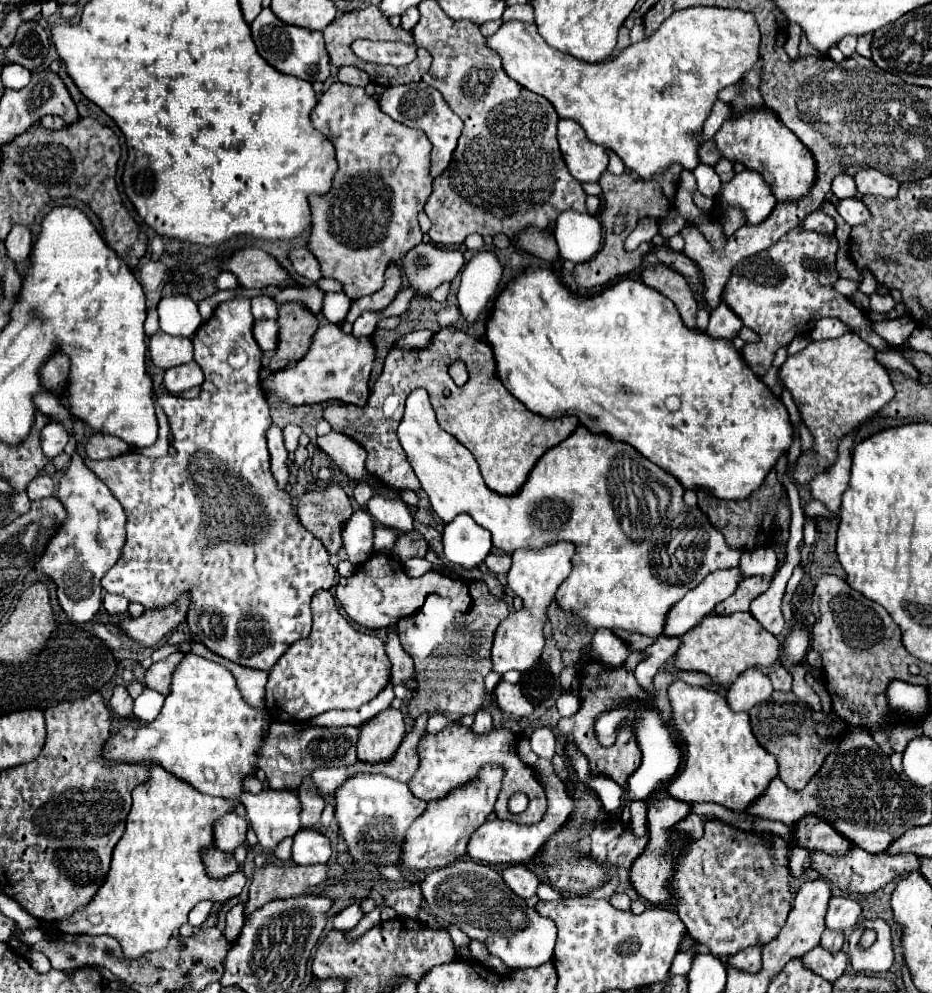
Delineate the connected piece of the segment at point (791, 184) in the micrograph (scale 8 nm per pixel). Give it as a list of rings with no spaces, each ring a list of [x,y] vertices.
[[[748,111],[738,119],[728,119],[714,135],[714,141],[722,157],[732,163],[740,161],[750,171],[758,171],[780,203],[794,203],[814,187],[818,175],[814,155],[790,129],[786,129],[786,125],[782,125],[780,119],[774,117],[772,111]]]

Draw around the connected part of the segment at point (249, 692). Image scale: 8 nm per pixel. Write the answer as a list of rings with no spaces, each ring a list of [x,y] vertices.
[[[194,643],[192,645],[192,653],[204,657],[204,659],[210,659],[214,663],[220,663],[224,665],[236,679],[238,683],[238,691],[242,693],[244,701],[254,707],[254,709],[264,709],[264,699],[266,699],[266,681],[268,681],[268,673],[262,673],[262,671],[256,671],[256,669],[248,669],[248,667],[242,667],[238,663],[230,663],[228,659],[212,653],[208,647],[204,647],[202,643]]]

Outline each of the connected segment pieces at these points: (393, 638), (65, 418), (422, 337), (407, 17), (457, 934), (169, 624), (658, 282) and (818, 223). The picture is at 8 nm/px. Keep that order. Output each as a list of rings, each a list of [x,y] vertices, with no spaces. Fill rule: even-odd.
[[[396,625],[388,627],[388,641],[386,641],[386,655],[390,657],[392,669],[392,685],[406,685],[414,679],[414,659],[402,649],[398,635],[394,633]]]
[[[40,393],[40,395],[34,397],[34,403],[36,403],[36,407],[38,407],[42,413],[50,415],[50,419],[62,423],[62,425],[68,429],[70,437],[74,437],[72,415],[70,415],[62,405],[60,405],[60,401],[58,401],[54,395],[50,395],[50,393]]]
[[[424,329],[424,331],[412,331],[412,333],[404,335],[404,337],[400,337],[392,345],[392,349],[406,349],[406,351],[418,349],[420,351],[420,349],[426,349],[426,347],[432,345],[432,337],[434,337],[434,331],[428,331],[428,329]]]
[[[410,7],[408,11],[404,11],[404,13],[402,13],[402,23],[400,23],[400,27],[402,27],[402,29],[412,31],[416,23],[418,23],[418,9],[416,9],[416,7]]]
[[[450,925],[448,931],[450,931],[450,937],[452,937],[452,941],[454,941],[454,945],[456,945],[458,949],[470,945],[470,939],[468,939],[468,937],[466,937],[466,935],[456,927],[456,925]]]
[[[182,593],[176,603],[164,609],[150,609],[150,611],[146,609],[138,619],[120,621],[120,627],[128,633],[128,637],[152,647],[186,619],[188,605],[190,605],[190,593]]]
[[[656,265],[656,267],[646,267],[642,271],[642,281],[654,289],[658,289],[660,293],[664,293],[668,299],[672,299],[682,315],[682,320],[688,327],[696,327],[694,325],[694,315],[696,315],[696,299],[686,283],[686,279],[676,273],[670,267],[664,265]]]
[[[822,211],[810,213],[798,227],[804,231],[816,231],[816,233],[828,233],[828,235],[834,235],[834,231],[836,231],[834,219],[824,215]]]

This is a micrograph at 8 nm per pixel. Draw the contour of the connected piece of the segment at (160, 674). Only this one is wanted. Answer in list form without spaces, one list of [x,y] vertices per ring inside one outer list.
[[[172,653],[170,657],[154,663],[148,671],[146,671],[146,687],[162,693],[162,695],[168,695],[170,691],[170,677],[172,677],[172,671],[174,667],[180,663],[184,655],[182,653]]]

